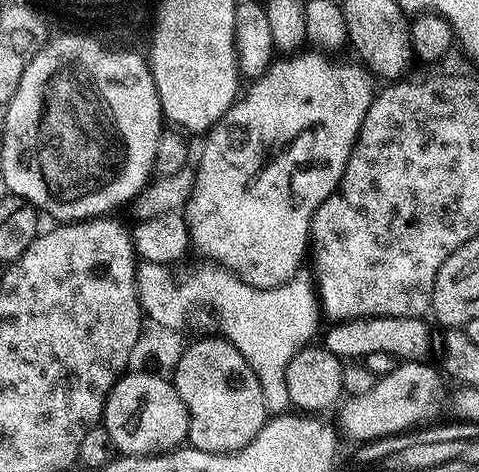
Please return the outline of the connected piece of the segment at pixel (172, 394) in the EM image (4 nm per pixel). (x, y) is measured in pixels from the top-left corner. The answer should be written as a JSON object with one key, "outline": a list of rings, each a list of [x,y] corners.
{"outline":[[[132,372],[121,375],[104,403],[102,427],[112,439],[113,449],[125,456],[160,456],[164,452],[174,452],[188,438],[188,411],[171,379],[150,376],[146,372]]]}

